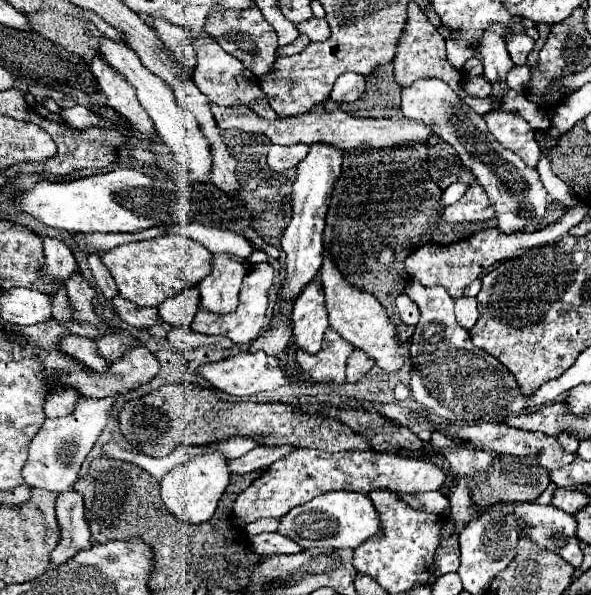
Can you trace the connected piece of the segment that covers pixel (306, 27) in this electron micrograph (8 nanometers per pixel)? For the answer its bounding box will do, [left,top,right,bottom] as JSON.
[298,17,330,41]

